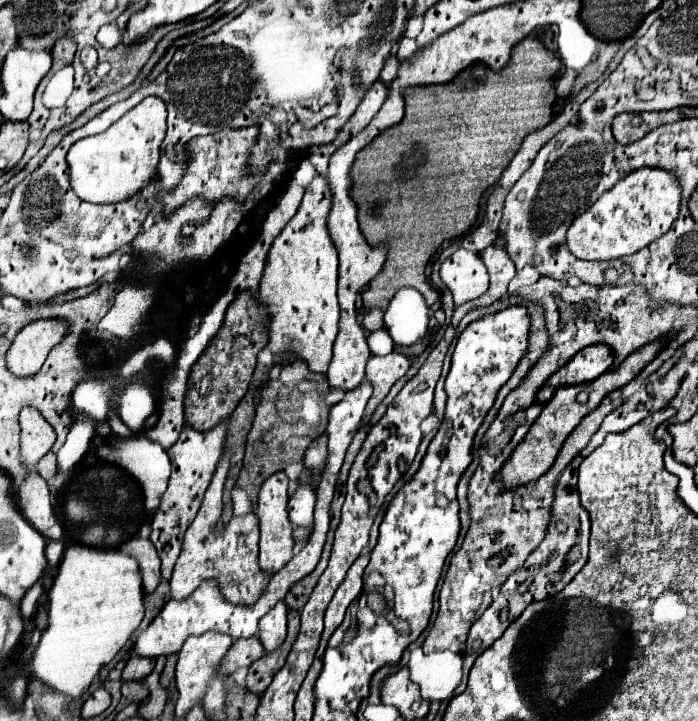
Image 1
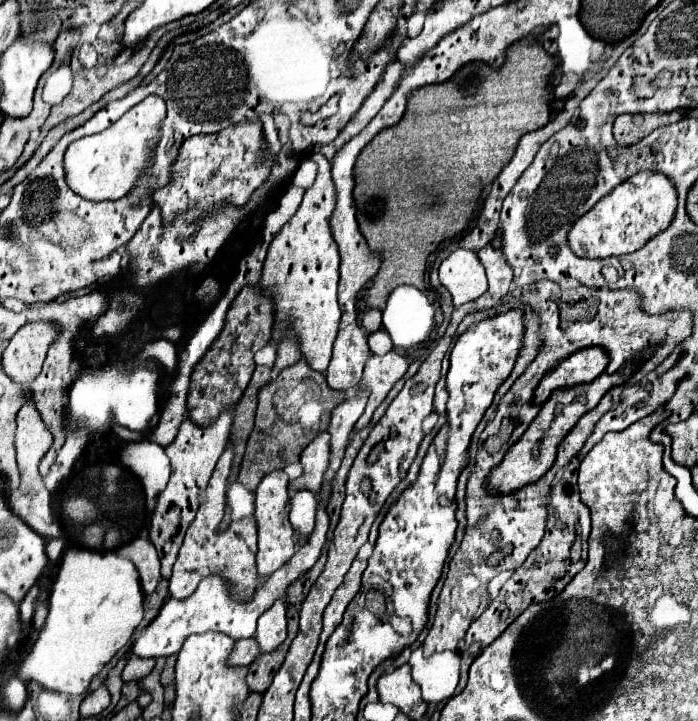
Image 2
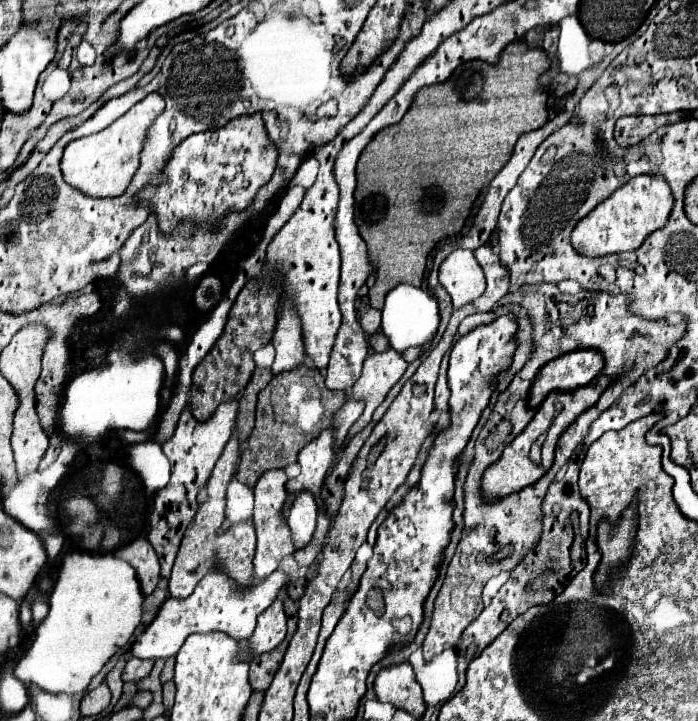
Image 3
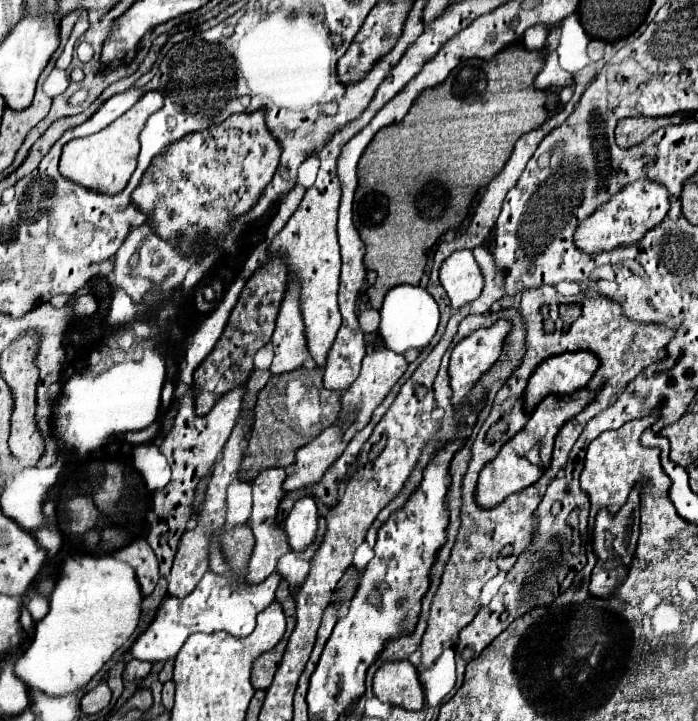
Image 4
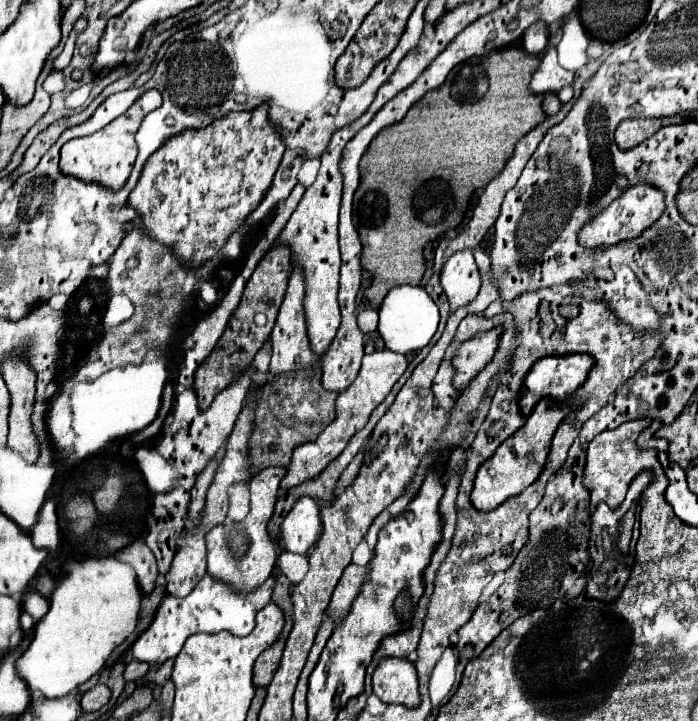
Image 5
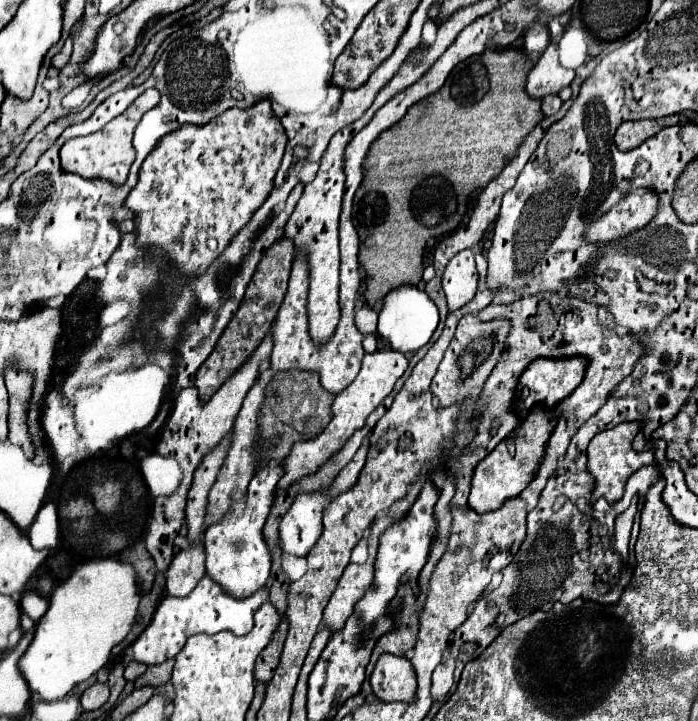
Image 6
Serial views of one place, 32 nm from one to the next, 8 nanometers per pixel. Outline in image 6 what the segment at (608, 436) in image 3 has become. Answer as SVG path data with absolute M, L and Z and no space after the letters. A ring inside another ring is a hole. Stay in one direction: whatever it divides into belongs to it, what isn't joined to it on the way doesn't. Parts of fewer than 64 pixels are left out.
M624 422L624 424L618 424L616 428L612 430L604 430L600 432L588 446L588 470L594 474L596 478L596 486L594 486L594 498L598 496L604 496L610 504L614 504L620 494L624 492L624 482L628 480L628 476L632 472L636 472L640 466L646 466L646 464L654 464L652 460L652 452L634 452L632 450L632 440L636 436L636 432L640 430L640 424L638 422Z

